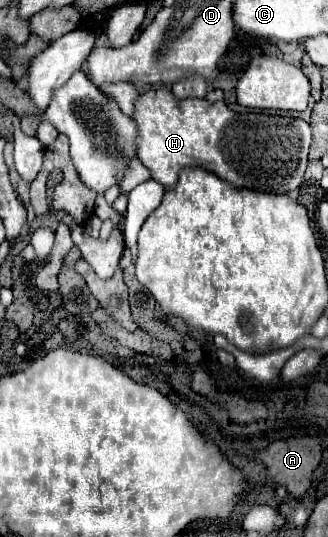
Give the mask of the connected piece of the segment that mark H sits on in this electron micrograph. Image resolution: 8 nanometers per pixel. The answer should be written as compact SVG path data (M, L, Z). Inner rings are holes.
M164 86L158 90L138 92L132 120L138 130L138 136L136 136L138 158L150 170L152 180L160 182L164 188L172 188L178 182L178 172L184 166L200 166L218 174L222 180L238 188L258 188L266 192L288 194L302 184L304 172L308 168L308 150L310 150L312 130L310 130L310 124L300 118L254 114L254 112L236 116L230 108L226 108L224 102L208 102L206 98L178 100L172 94L172 90Z

